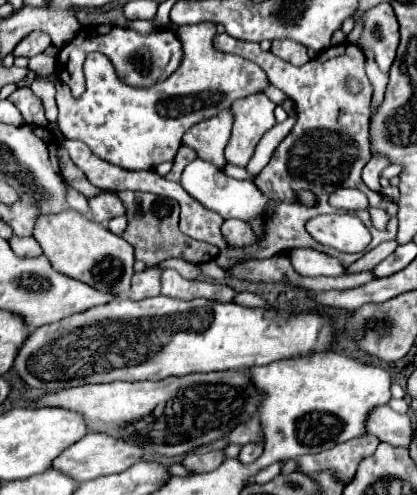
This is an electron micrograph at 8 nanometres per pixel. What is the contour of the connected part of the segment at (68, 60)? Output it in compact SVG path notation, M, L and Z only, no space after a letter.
M84 26L68 46L64 46L58 56L56 56L56 76L70 86L74 96L80 96L84 92L84 74L82 74L82 64L88 52L102 52L110 58L110 62L116 68L116 74L122 82L128 86L154 86L156 82L164 80L170 76L182 60L182 44L172 32L160 32L156 30L154 34L142 36L134 30L120 28L120 26Z

